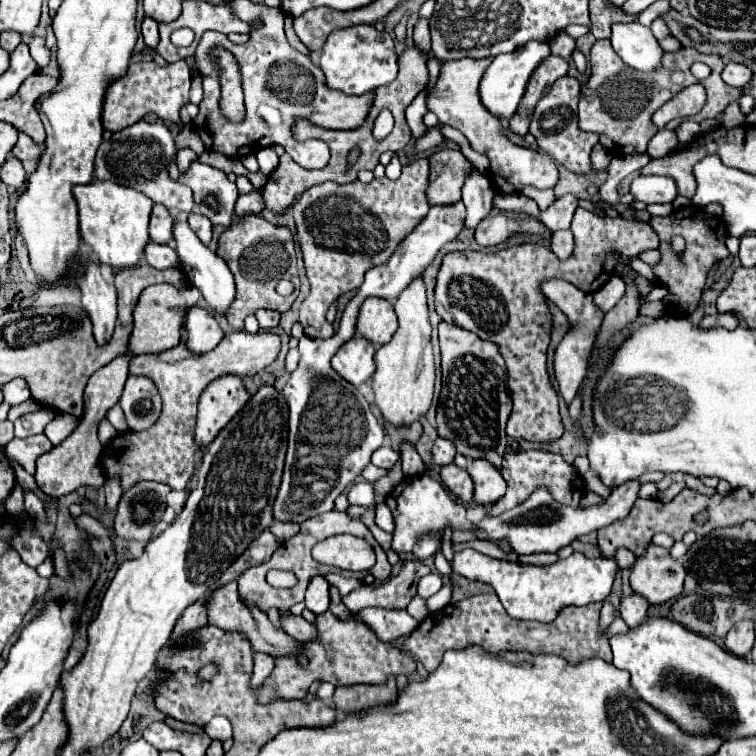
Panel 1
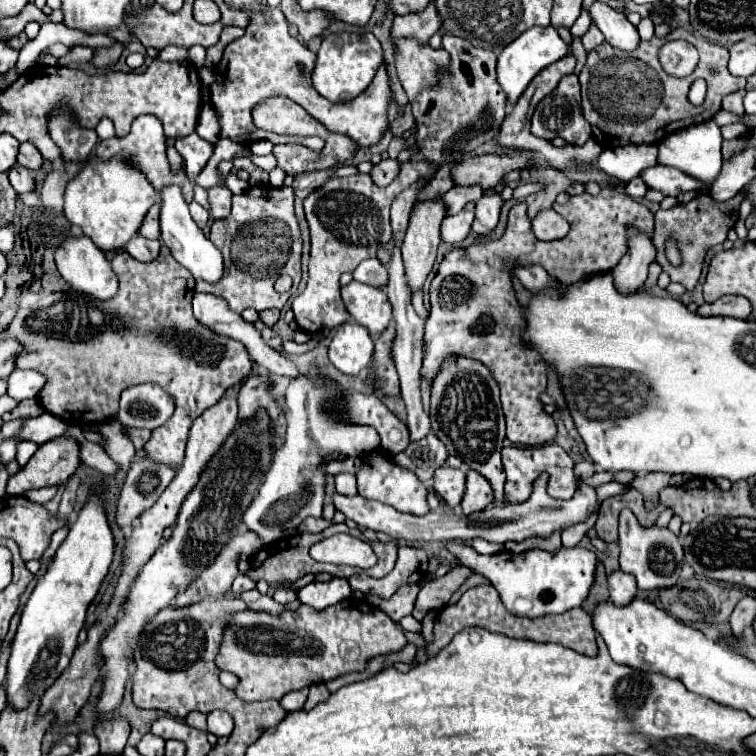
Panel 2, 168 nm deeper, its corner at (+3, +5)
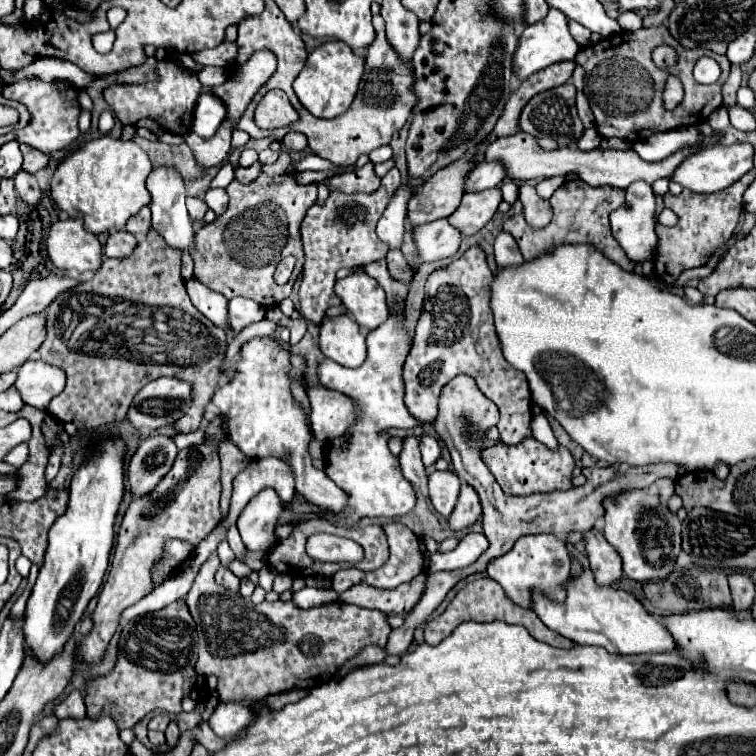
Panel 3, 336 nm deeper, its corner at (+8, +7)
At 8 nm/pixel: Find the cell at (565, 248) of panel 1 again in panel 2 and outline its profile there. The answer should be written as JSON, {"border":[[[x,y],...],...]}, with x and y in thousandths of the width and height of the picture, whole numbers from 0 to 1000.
{"border":[[[714,278],[704,291],[704,307],[712,317],[738,317],[751,310],[751,294],[733,278]]]}

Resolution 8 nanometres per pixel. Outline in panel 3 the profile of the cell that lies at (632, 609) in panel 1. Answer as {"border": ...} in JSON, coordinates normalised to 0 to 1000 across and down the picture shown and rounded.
{"border":[[[784,698],[782,704],[774,706],[774,717],[776,717],[774,725],[787,770],[795,775],[808,775],[819,770],[824,762],[821,738],[813,730],[813,725],[800,714],[800,709]]]}

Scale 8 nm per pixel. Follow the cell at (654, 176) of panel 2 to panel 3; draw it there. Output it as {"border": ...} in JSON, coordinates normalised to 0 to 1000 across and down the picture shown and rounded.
{"border":[[[970,190],[970,193],[938,193],[933,198],[925,198],[922,204],[909,206],[890,233],[888,241],[901,243],[903,249],[914,254],[951,254],[970,241],[975,241],[983,230],[988,230],[996,222],[996,193],[991,190]]]}

